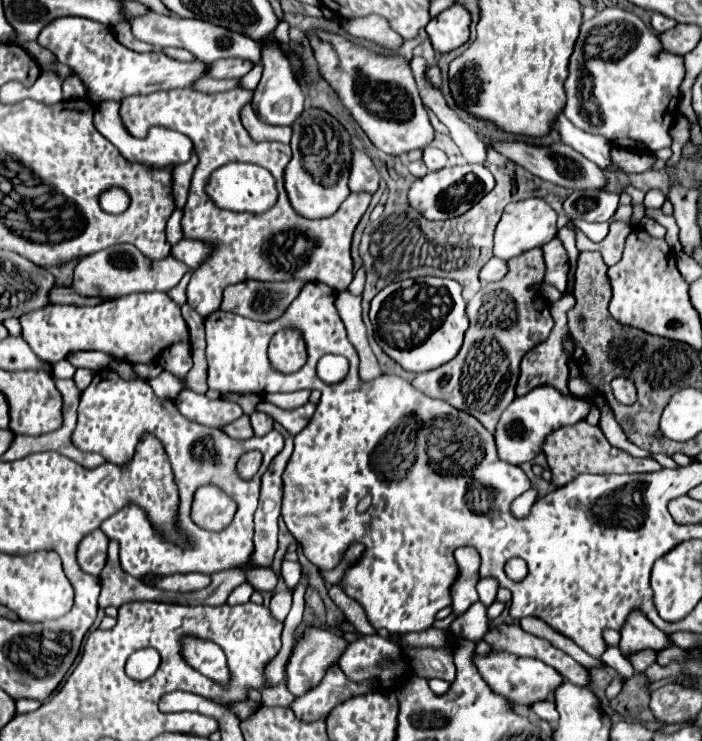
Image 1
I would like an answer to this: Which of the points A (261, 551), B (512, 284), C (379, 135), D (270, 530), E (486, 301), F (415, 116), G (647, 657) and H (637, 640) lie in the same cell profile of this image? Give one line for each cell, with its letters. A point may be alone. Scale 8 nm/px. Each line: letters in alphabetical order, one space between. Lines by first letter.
A D
B E
C F
G
H

